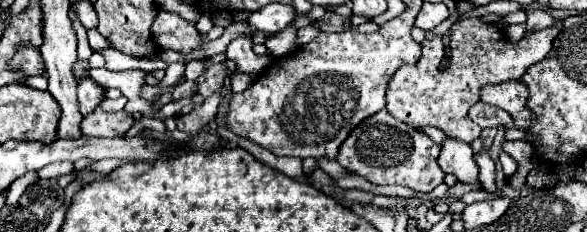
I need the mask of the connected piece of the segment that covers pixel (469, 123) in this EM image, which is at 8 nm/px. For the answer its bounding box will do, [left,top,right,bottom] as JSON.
[386,17,562,143]

